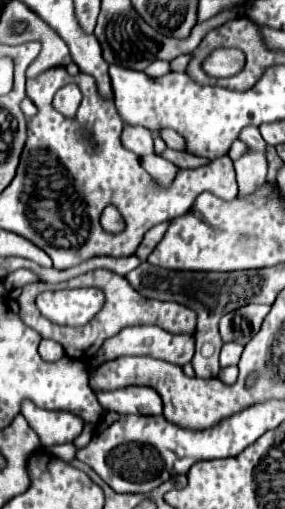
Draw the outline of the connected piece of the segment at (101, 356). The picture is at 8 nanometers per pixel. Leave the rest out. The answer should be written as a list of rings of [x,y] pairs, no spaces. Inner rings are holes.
[[[134,326],[134,328],[124,328],[116,336],[108,338],[108,342],[102,344],[102,348],[96,352],[96,362],[106,362],[114,360],[120,356],[150,356],[156,360],[164,360],[176,366],[184,366],[192,360],[194,356],[194,336],[172,336],[170,332],[158,328],[158,326]]]

